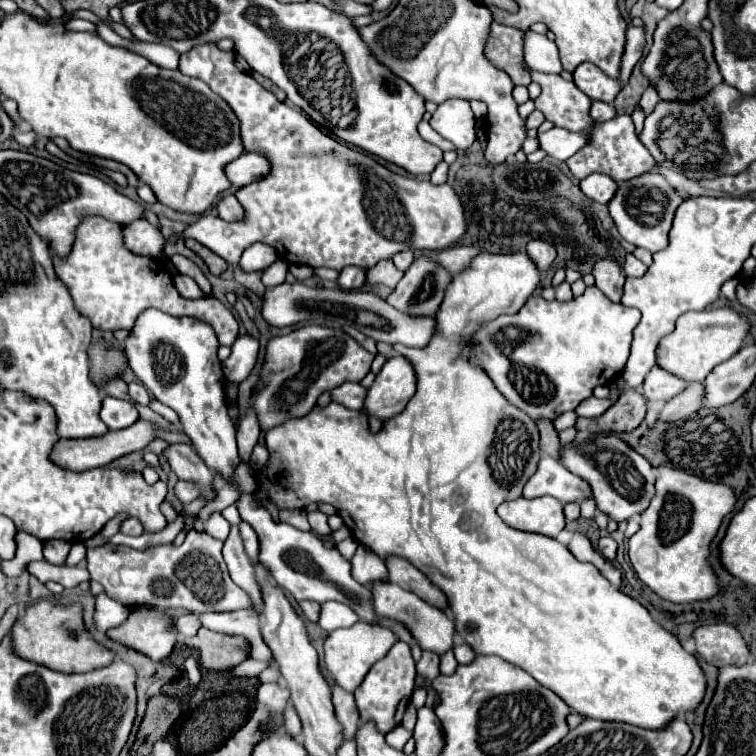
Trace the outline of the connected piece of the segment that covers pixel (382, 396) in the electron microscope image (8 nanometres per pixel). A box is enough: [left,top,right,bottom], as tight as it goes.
[361,355,415,423]

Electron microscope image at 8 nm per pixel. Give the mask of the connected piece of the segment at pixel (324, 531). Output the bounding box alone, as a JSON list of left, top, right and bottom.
[309,511,331,535]

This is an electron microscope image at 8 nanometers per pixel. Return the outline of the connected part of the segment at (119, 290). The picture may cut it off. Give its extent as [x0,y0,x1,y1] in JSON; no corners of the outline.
[53,217,239,347]

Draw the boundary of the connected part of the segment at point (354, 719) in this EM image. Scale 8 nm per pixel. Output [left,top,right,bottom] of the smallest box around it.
[333,685,359,741]

